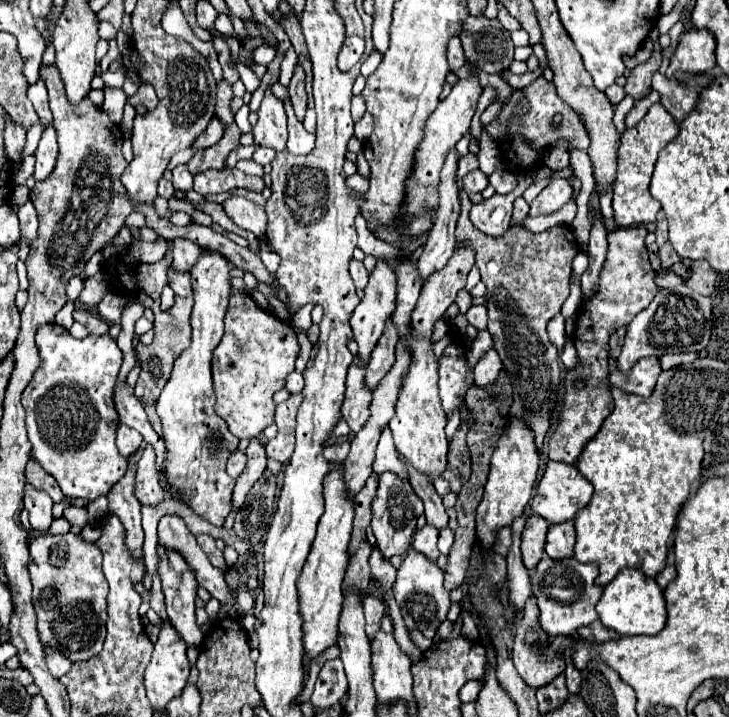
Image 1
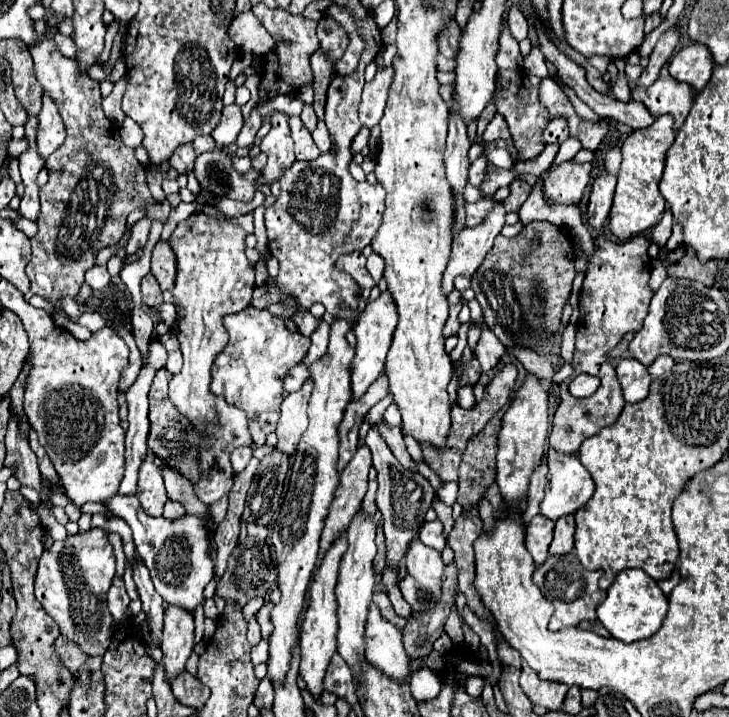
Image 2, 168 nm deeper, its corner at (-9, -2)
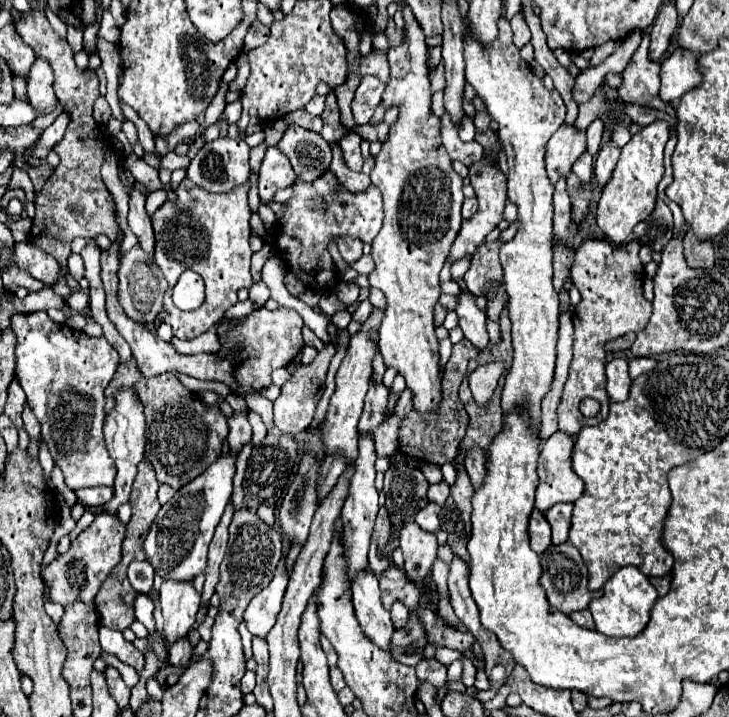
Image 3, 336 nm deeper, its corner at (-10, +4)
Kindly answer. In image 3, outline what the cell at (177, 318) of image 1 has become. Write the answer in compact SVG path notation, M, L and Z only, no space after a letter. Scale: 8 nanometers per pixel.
M162 373L148 381L140 379L136 389L146 415L146 457L154 465L158 481L178 491L220 457L222 441L228 435L226 417L218 405L210 407L198 403L172 373Z

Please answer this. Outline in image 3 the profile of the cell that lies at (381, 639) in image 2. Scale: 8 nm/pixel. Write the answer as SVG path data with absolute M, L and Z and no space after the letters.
M362 571L358 579L354 579L352 603L364 635L382 651L388 653L390 639L394 633L394 623L390 619L390 613L382 607L378 577L372 571Z

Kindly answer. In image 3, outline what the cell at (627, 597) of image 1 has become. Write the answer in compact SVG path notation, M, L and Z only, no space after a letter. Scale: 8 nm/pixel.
M624 567L614 577L610 577L610 581L606 581L604 597L594 599L588 609L592 611L596 631L608 637L636 637L648 625L650 609L654 607L656 599L658 591L650 579L636 567Z

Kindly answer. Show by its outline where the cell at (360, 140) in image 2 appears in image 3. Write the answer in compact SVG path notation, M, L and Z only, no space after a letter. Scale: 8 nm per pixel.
M348 129L346 135L340 141L340 147L344 151L346 165L350 169L354 169L354 171L360 171L362 169L362 163L364 163L364 159L360 157L360 143L362 143L362 137L356 131L352 131L352 129Z

